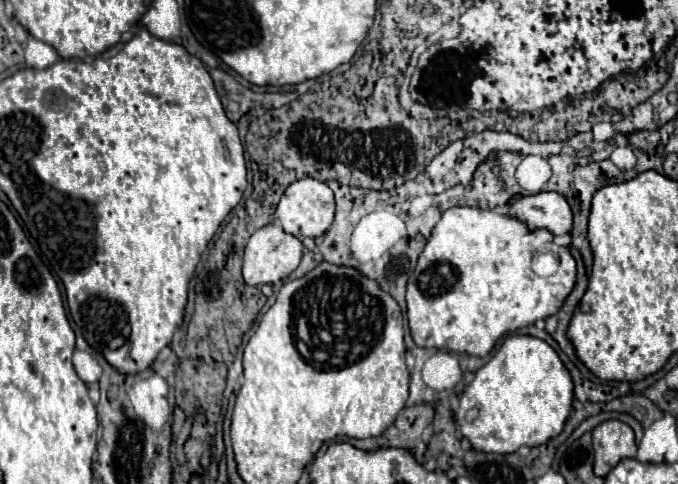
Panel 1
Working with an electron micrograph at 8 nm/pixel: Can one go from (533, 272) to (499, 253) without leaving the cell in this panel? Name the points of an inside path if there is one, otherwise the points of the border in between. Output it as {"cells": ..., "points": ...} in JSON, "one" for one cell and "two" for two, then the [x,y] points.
{"cells":"one","points":[[516,259]]}

